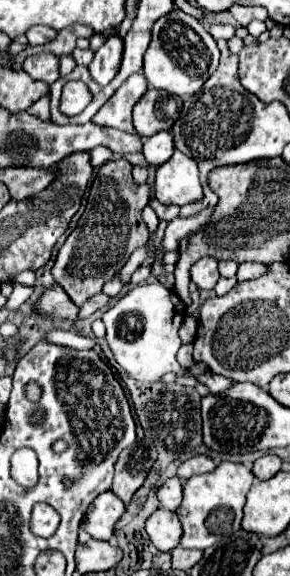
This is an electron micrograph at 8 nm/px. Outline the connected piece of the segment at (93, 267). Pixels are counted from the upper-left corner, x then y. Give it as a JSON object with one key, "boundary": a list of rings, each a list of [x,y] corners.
{"boundary":[[[113,159],[97,169],[85,213],[65,239],[51,269],[55,283],[67,289],[67,295],[77,307],[99,293],[103,283],[121,271],[129,255],[149,241],[149,229],[141,219],[145,205],[149,205],[149,187],[133,181],[131,163],[127,159]]]}

